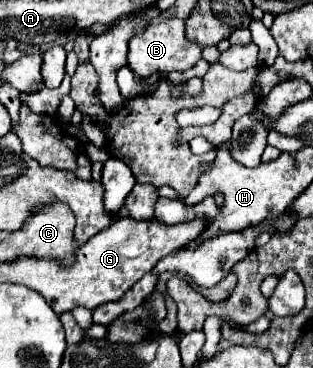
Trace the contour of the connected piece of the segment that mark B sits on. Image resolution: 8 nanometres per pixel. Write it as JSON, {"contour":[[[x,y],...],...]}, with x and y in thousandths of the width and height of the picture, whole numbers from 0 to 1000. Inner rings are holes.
{"contour":[[[543,46],[518,63],[486,63],[479,73],[441,84],[415,106],[409,133],[409,182],[441,209],[479,209],[492,198],[543,198],[543,193],[594,193],[607,188],[633,160],[645,155],[645,128],[626,117],[607,117],[588,101],[588,52]]]}

